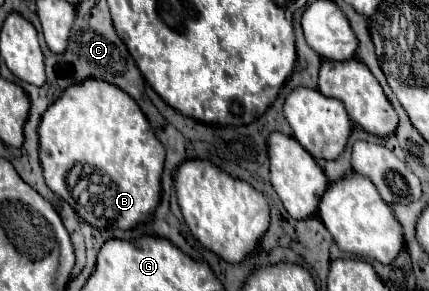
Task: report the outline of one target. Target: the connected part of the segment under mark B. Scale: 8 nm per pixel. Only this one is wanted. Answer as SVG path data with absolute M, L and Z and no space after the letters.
M94 78L68 86L42 114L38 136L40 164L48 188L64 198L84 222L98 230L130 230L150 220L160 202L160 174L166 152L144 112L126 92Z

